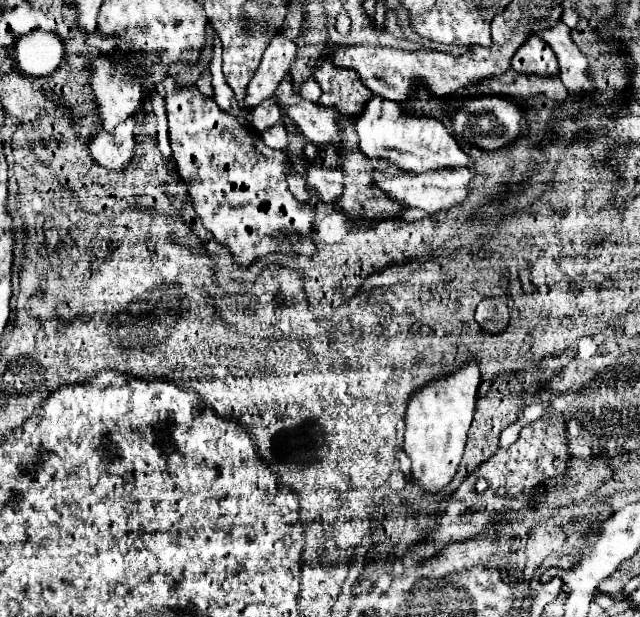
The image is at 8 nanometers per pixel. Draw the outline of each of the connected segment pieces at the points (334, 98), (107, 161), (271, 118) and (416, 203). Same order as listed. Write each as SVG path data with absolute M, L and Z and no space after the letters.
M328 57L318 59L314 77L322 87L322 97L318 103L324 107L336 107L344 125L348 125L348 121L364 109L364 101L372 97L372 91L362 85L360 77L352 69L336 67Z
M126 119L112 131L96 133L90 141L90 155L106 169L124 169L134 153L134 119Z
M270 97L268 101L262 101L260 105L256 105L252 109L252 123L254 123L254 129L260 133L264 133L272 125L276 125L280 121L280 117L282 117L282 111L274 97Z
M448 167L448 169L436 169L436 171L426 171L426 173L410 173L410 171L402 171L398 175L388 175L384 171L374 171L372 173L372 179L376 183L376 187L392 197L394 201L406 205L406 207L420 207L424 209L426 213L436 213L436 211L442 211L442 209L448 209L448 207L456 207L464 201L466 193L468 193L468 183L472 179L472 173L462 167L462 169L456 169L456 167Z

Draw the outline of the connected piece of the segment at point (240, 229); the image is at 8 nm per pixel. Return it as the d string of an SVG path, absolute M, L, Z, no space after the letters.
M166 75L162 85L166 89L176 171L188 181L194 209L214 239L228 245L240 267L248 267L272 251L312 255L314 245L308 239L308 231L312 229L314 211L288 189L288 179L292 177L290 155L266 147L258 133L244 129L236 117L218 107L214 97L198 93L196 85L180 87L172 75Z

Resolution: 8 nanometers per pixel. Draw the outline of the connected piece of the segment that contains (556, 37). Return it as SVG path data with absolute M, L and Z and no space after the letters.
M558 21L554 27L538 31L538 35L552 47L560 65L560 79L570 93L588 93L592 83L588 79L588 61L570 37L570 27Z

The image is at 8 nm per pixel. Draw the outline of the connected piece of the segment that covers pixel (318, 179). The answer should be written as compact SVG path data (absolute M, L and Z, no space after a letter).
M310 167L308 171L308 185L326 201L336 203L342 197L344 187L344 171L340 167Z

